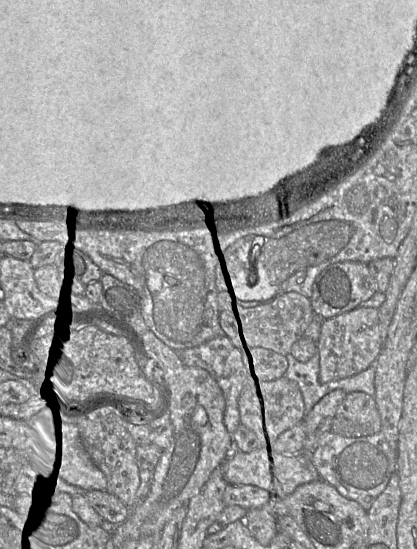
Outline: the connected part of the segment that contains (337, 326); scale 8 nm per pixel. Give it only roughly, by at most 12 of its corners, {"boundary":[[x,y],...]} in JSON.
{"boundary":[[379,309],[324,320],[320,383],[357,375],[383,346]]}

